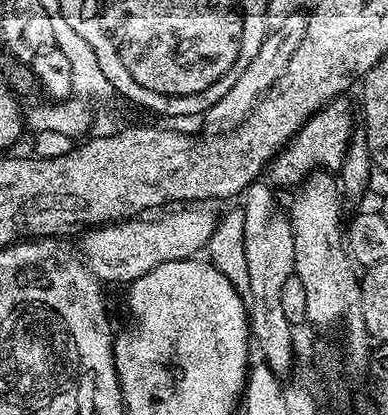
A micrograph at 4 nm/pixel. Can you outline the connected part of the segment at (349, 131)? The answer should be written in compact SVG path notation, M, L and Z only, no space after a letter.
M341 97L334 99L324 105L322 110L316 111L300 127L297 133L272 160L268 167L271 180L277 185L297 186L304 179L315 171L336 171L339 170L348 145L351 143L354 134L354 119L352 117L352 107L346 101L347 98Z

